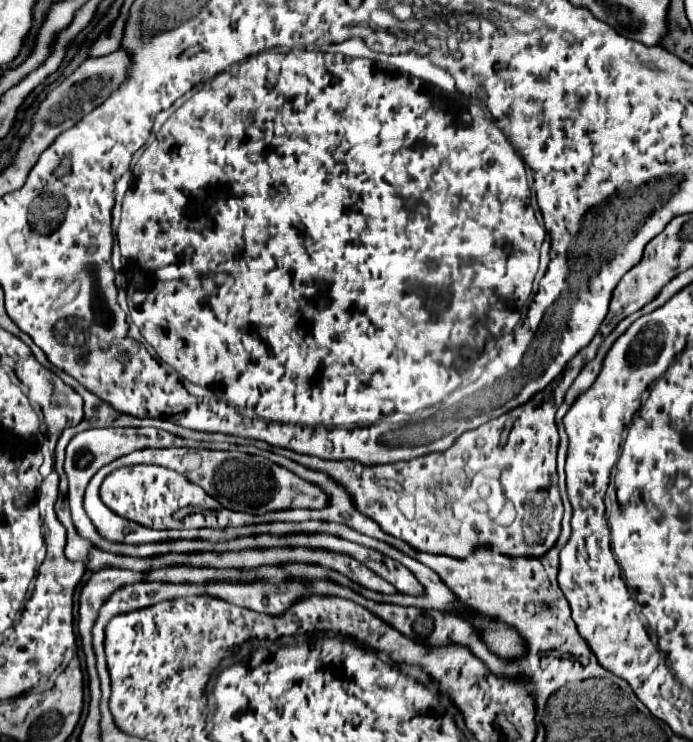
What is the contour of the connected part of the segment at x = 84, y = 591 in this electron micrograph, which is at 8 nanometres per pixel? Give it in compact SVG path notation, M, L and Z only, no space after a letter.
M101 568L101 572L93 572L87 584L83 584L79 594L79 622L77 630L81 636L81 644L91 644L91 628L101 608L103 600L115 592L115 588L147 580L145 572L131 572L129 568Z

